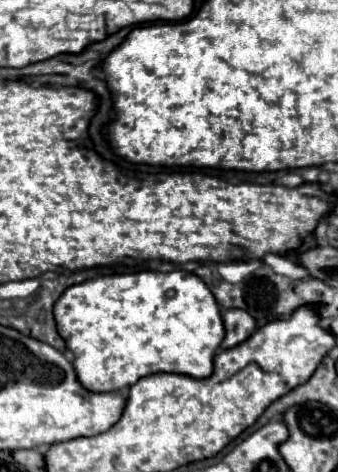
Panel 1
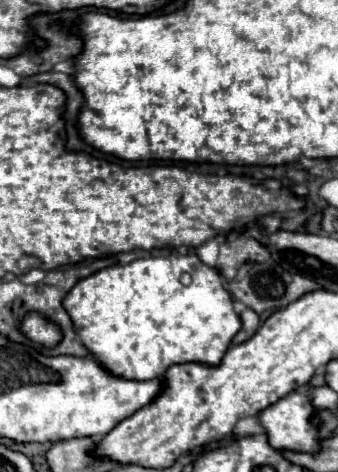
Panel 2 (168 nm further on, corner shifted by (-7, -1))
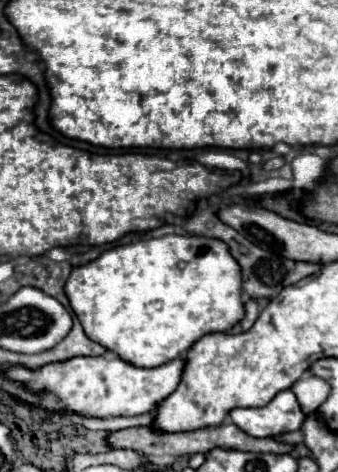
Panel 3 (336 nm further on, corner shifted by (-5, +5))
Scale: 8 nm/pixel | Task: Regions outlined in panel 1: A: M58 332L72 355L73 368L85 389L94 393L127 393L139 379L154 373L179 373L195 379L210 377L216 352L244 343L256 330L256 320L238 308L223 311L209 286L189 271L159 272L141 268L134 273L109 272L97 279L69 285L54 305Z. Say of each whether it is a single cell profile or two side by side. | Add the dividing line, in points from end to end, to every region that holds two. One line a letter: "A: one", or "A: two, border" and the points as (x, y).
A: two, border (223, 311), (221, 317), (224, 336), (220, 342), (220, 348)

